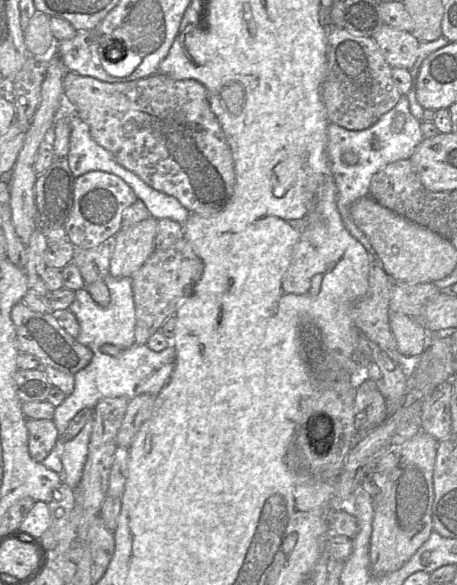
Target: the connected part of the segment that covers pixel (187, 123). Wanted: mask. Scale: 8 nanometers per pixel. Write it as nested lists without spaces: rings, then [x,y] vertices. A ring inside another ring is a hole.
[[[67,71],[63,88],[67,106],[89,126],[94,141],[109,151],[119,165],[153,189],[175,197],[190,213],[211,216],[227,207],[235,184],[233,158],[201,83],[174,80],[160,73],[129,82],[107,83]]]

